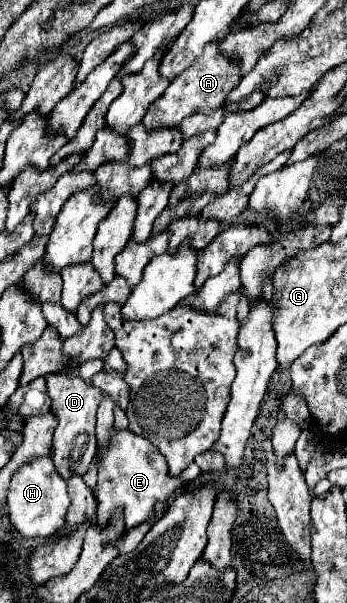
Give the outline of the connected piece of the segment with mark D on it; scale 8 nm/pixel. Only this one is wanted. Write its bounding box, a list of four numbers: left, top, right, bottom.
[45,357,103,479]

